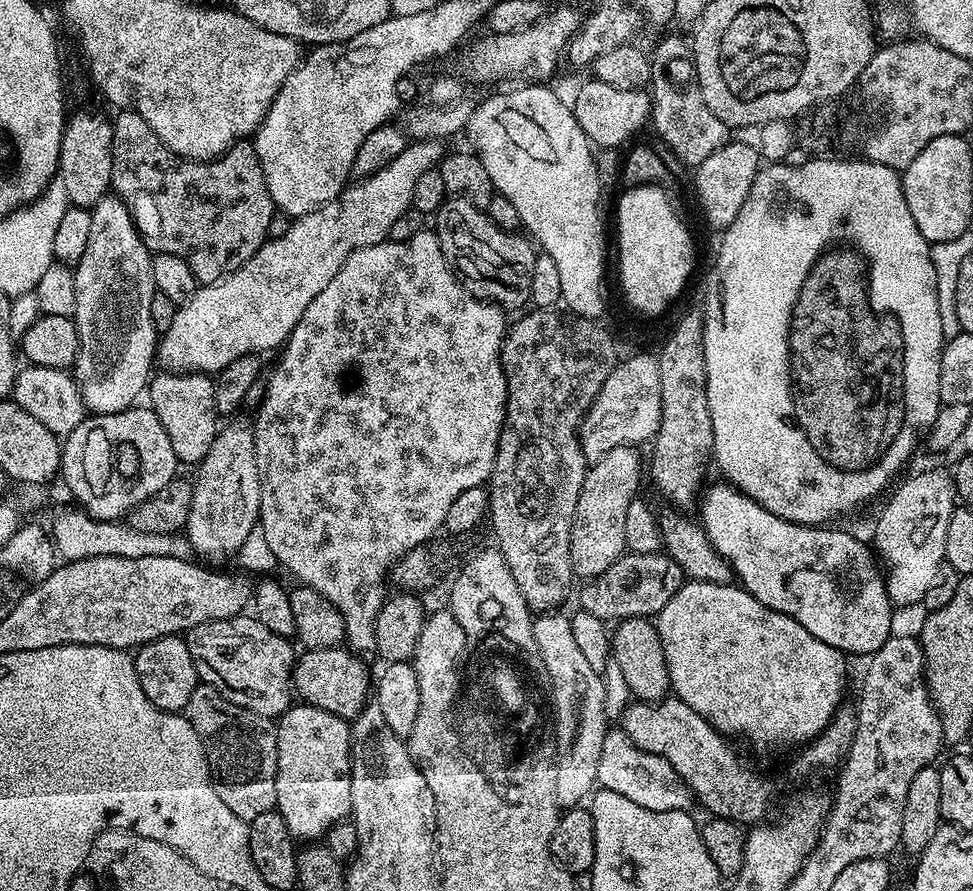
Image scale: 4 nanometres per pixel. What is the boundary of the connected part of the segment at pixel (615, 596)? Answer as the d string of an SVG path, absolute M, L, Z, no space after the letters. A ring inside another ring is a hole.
M626 552L606 571L585 583L587 585L580 592L579 607L607 624L614 624L630 617L652 618L670 602L683 583L681 567L667 556L667 553Z

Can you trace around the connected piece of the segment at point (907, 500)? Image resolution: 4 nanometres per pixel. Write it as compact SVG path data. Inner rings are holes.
M947 471L920 472L910 477L881 510L876 520L874 548L886 569L888 596L897 609L923 601L938 566L944 563L946 525L956 507L955 486Z

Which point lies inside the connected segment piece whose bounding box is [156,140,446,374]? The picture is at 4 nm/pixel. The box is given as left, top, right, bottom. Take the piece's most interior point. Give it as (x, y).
(255, 308)

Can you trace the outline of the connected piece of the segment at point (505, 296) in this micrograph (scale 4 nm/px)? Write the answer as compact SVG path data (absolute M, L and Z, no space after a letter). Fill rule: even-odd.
M463 198L445 199L434 220L434 231L440 240L442 254L471 296L499 304L505 310L523 309L529 303L530 281L538 252L527 235L502 230L485 209Z

